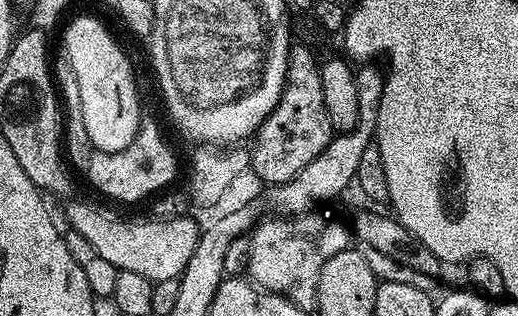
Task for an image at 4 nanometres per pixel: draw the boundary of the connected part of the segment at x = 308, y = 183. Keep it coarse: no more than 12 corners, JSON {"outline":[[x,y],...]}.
{"outline":[[356,67],[359,120],[299,176],[268,187],[274,215],[316,211],[356,183],[385,74]]}

